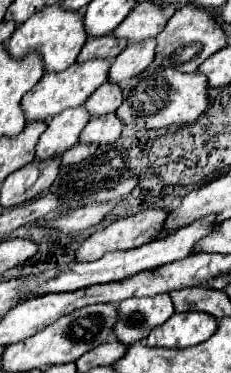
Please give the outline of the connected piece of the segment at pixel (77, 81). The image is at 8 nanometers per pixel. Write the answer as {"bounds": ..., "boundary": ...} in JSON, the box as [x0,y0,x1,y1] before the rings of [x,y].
{"bounds":[23,58,111,120],"boundary":[[[91,58],[87,62],[75,62],[73,66],[61,70],[61,72],[45,72],[43,78],[35,84],[31,92],[23,96],[23,112],[27,120],[51,120],[65,108],[75,108],[85,104],[85,100],[101,86],[107,82],[107,74],[111,68],[111,60],[101,60],[101,58]]]}

